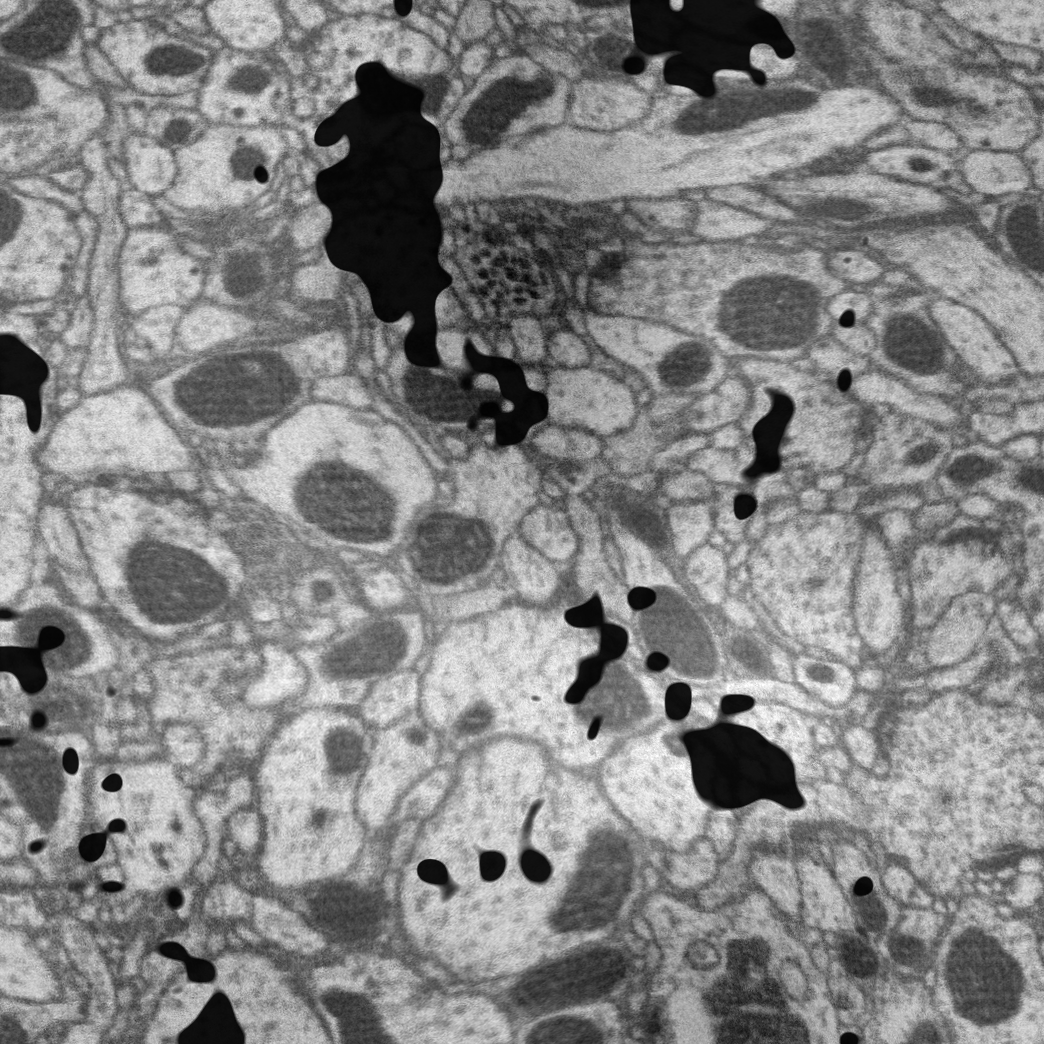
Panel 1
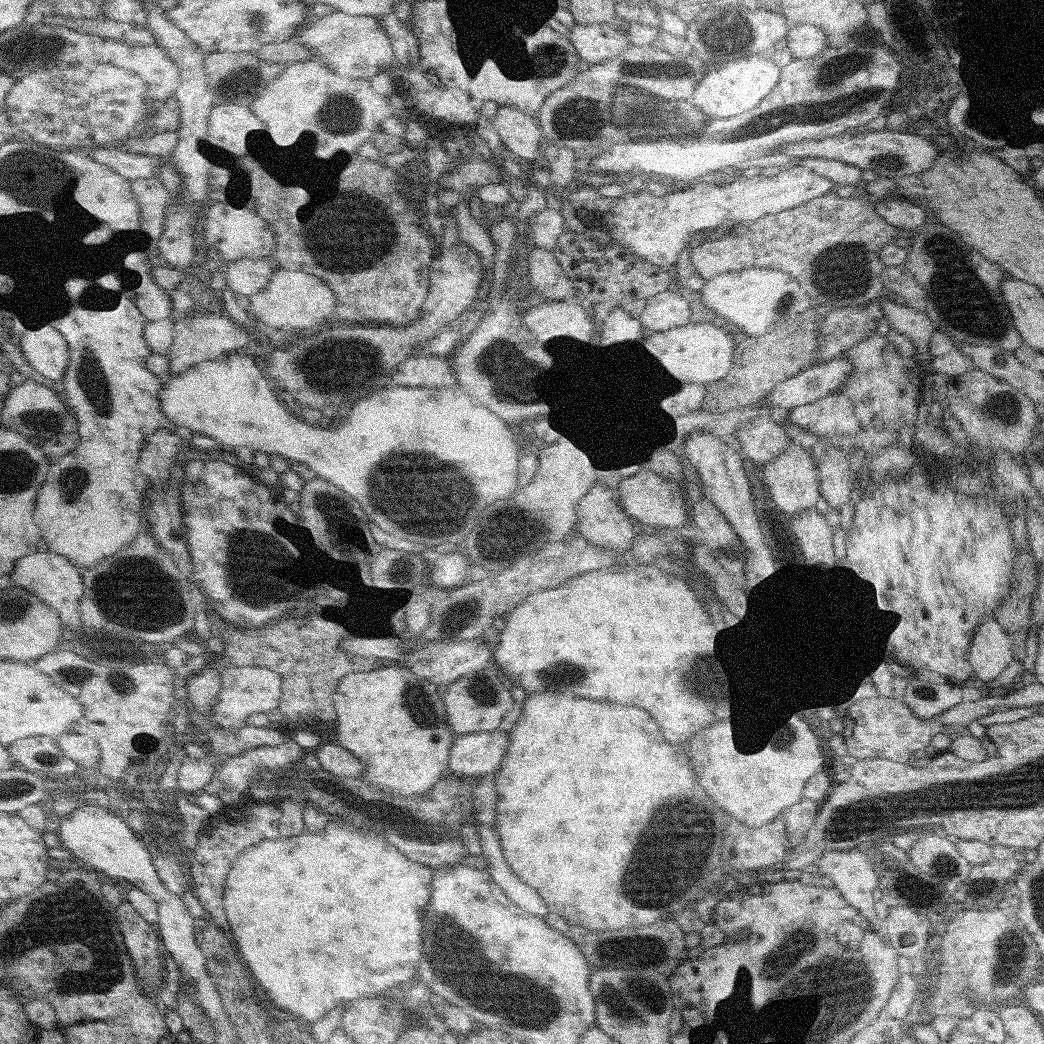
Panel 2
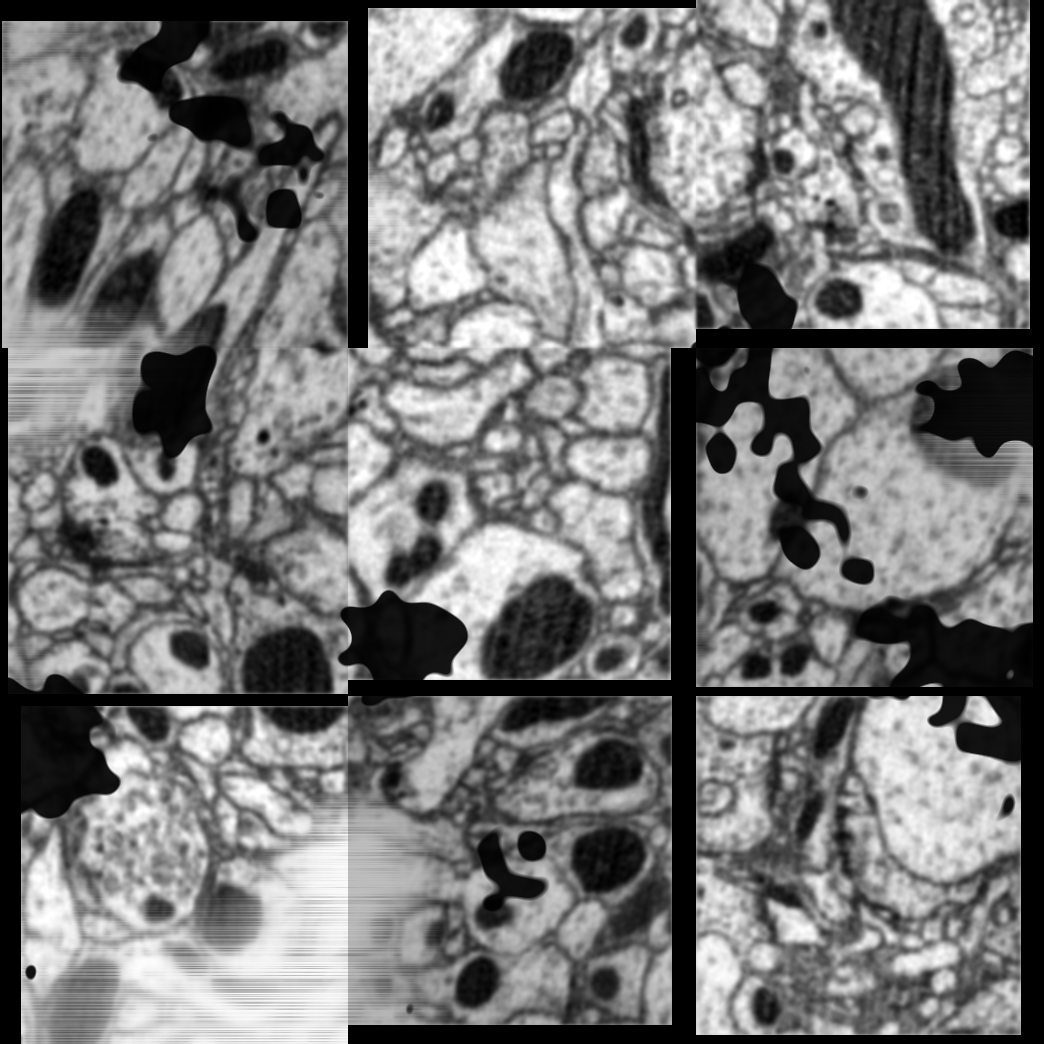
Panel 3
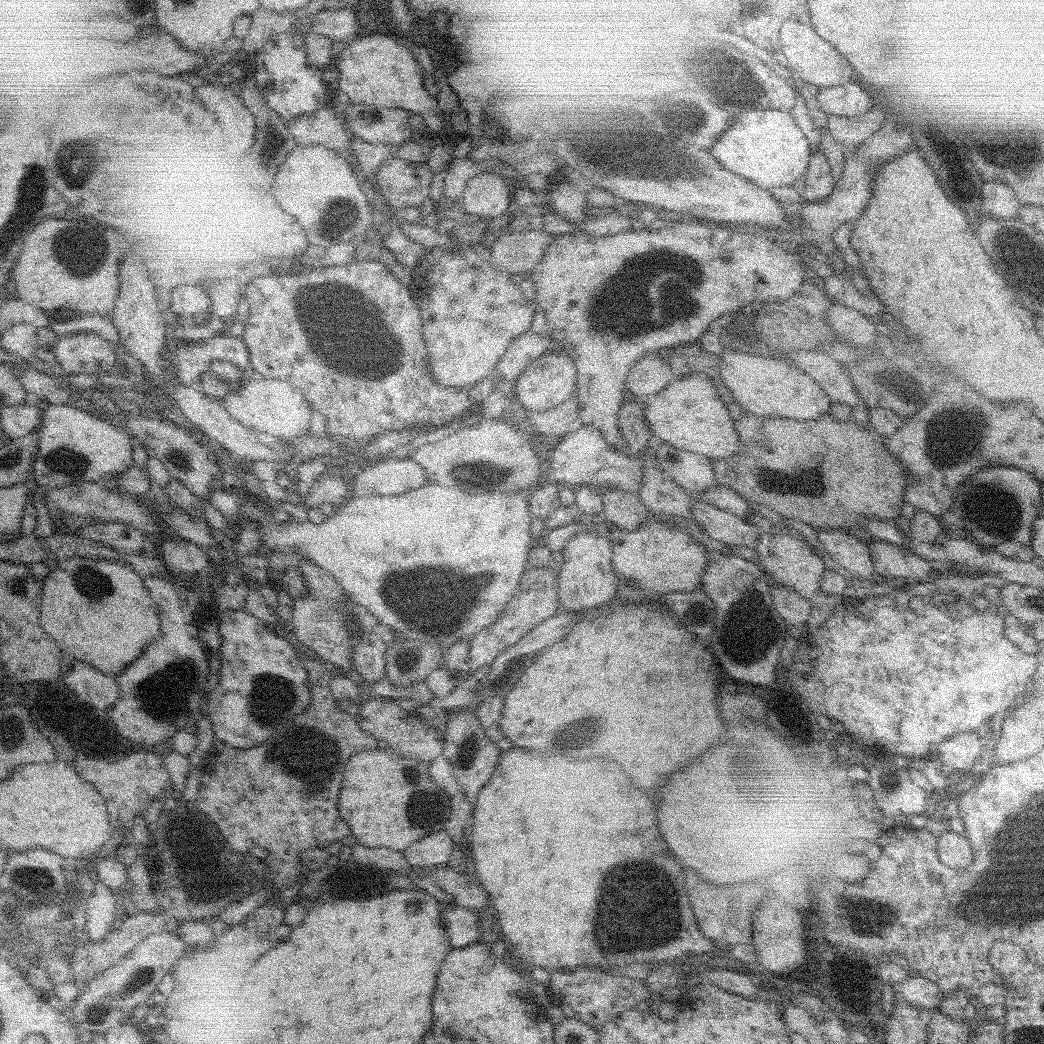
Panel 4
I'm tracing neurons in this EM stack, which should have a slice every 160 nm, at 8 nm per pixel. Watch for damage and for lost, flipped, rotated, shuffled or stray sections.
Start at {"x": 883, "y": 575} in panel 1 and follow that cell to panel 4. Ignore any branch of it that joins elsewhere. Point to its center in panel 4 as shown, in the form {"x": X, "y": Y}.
{"x": 961, "y": 752}

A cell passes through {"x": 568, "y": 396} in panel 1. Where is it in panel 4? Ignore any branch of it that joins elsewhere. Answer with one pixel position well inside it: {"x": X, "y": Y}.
{"x": 691, "y": 415}

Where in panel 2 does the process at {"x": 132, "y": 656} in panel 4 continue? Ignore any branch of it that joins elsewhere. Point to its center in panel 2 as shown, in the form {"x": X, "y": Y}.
{"x": 89, "y": 506}

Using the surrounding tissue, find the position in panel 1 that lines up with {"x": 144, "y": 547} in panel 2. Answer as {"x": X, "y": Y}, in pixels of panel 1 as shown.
{"x": 54, "y": 586}

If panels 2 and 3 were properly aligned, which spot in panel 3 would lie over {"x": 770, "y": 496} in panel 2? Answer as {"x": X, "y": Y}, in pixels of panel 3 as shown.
{"x": 680, "y": 308}

